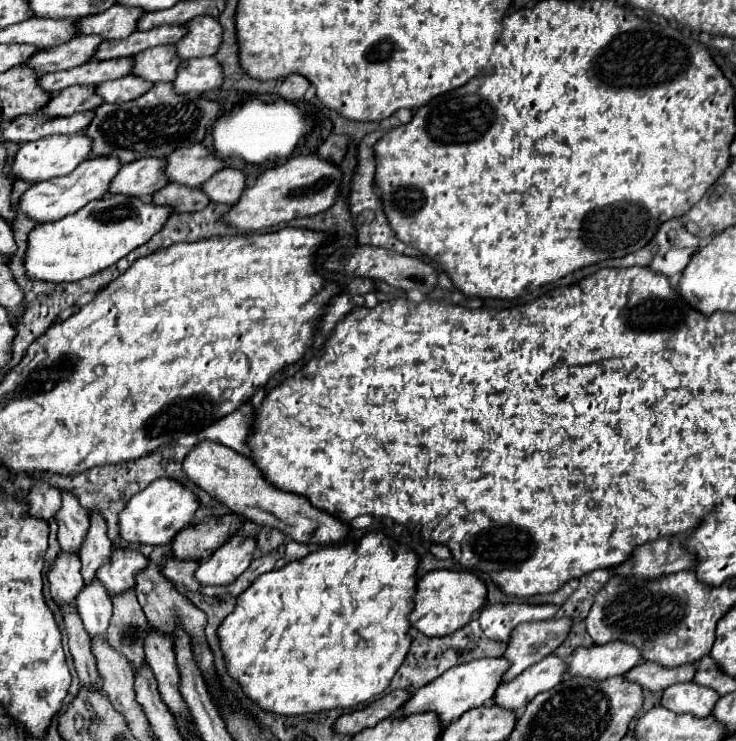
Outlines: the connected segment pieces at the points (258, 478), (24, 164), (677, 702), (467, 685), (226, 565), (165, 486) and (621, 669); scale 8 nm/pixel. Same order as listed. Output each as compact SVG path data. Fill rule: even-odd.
M201 441L195 445L195 449L185 457L183 471L187 477L205 489L211 497L217 501L225 503L231 511L243 515L245 519L259 523L259 525L269 525L281 529L287 537L299 543L315 543L315 545L327 545L327 543L337 543L345 539L349 525L341 523L339 519L333 519L333 515L325 511L317 511L309 499L281 491L273 487L261 473L261 469L249 459L243 457L225 445L213 443L213 441Z
M83 133L77 135L49 135L45 139L25 143L17 151L17 157L13 161L13 173L17 177L23 177L27 181L39 183L39 181L49 181L53 177L63 177L73 171L81 161L85 161L91 153L91 139Z
M679 683L665 689L661 699L663 707L675 713L693 713L697 717L709 717L715 703L719 701L717 691L709 687L701 687L697 683Z
M483 657L483 659L475 659L469 661L467 665L457 665L449 671L445 671L445 675L437 677L433 683L417 689L409 701L403 705L403 715L409 713L427 713L427 711L435 711L441 719L443 725L457 721L465 711L473 709L473 707L481 707L485 701L495 697L497 687L503 681L503 675L509 669L509 661L505 657Z
M235 535L199 565L195 577L205 585L229 585L251 565L255 549L255 539Z
M159 477L149 487L133 495L133 499L129 499L125 509L121 511L119 515L121 537L127 543L143 543L143 545L171 543L173 537L191 523L197 509L199 509L199 499L193 491L189 491L183 483L175 479Z
M611 641L605 645L581 647L569 657L567 673L571 677L591 677L591 679L609 679L615 675L629 673L643 659L641 651L623 641Z

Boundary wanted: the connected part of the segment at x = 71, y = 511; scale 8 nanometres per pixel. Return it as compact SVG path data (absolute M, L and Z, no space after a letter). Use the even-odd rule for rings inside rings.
M61 491L61 509L55 515L57 521L57 539L63 551L79 551L85 531L89 527L89 515L81 507L79 499L69 493Z

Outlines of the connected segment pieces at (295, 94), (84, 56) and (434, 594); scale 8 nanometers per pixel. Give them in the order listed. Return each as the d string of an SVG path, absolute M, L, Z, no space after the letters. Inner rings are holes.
M287 75L285 79L281 79L277 93L287 101L299 101L303 99L307 87L309 87L309 81L303 75Z
M77 35L73 41L45 49L35 55L35 59L29 59L29 67L37 69L39 75L73 69L93 59L97 47L103 43L99 35Z
M445 569L431 571L423 575L423 579L419 579L417 583L411 625L427 637L445 637L463 629L469 621L473 621L475 613L481 611L485 603L487 603L487 587L475 573L445 571Z

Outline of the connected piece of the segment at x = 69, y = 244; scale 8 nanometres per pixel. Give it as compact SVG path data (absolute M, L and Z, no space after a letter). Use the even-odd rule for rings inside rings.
M111 195L101 201L91 201L75 215L41 223L31 231L25 259L27 275L37 281L53 283L79 281L95 275L147 243L155 233L161 231L171 213L171 205L157 205L131 195Z

